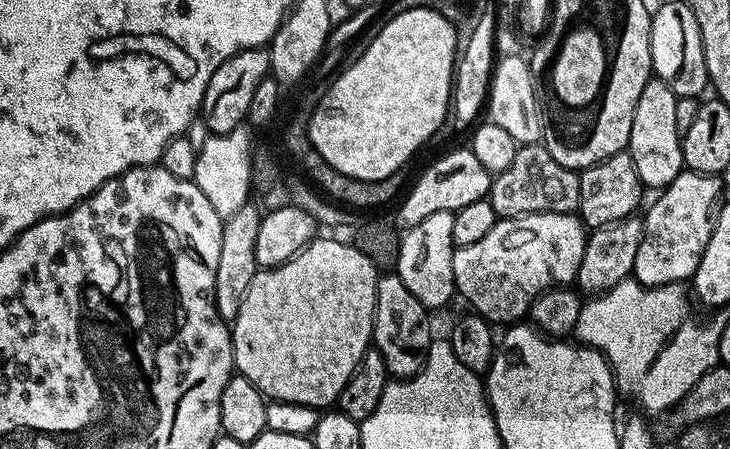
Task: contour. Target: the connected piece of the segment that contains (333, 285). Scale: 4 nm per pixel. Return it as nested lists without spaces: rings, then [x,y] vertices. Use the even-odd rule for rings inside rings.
[[[317,238],[311,244],[307,244],[298,255],[293,256],[285,264],[277,268],[265,268],[257,271],[256,277],[250,282],[250,290],[246,290],[246,298],[242,302],[242,310],[238,310],[238,318],[231,321],[230,331],[232,334],[232,363],[235,371],[245,376],[258,390],[269,400],[281,400],[282,402],[298,402],[302,406],[310,406],[317,410],[327,409],[335,405],[340,399],[346,382],[354,374],[358,362],[369,351],[372,344],[372,319],[376,309],[376,277],[378,269],[375,264],[358,250],[355,243],[344,240],[323,240]]]

